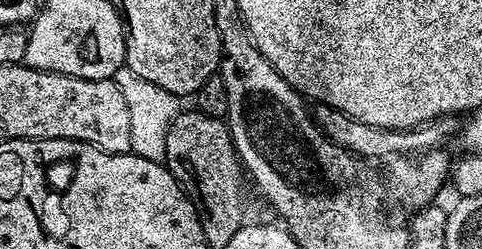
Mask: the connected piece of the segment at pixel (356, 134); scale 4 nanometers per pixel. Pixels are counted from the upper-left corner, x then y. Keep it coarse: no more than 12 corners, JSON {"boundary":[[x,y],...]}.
{"boundary":[[317,103],[314,123],[359,157],[410,156],[459,131],[453,113],[407,130]]}

